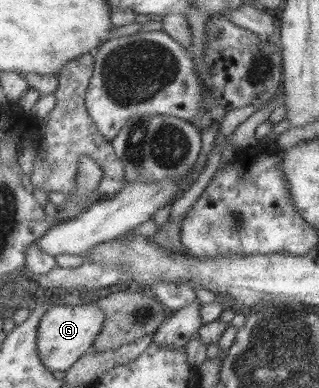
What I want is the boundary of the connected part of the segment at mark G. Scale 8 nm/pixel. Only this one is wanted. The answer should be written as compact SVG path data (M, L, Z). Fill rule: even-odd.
M92 296L75 306L68 306L65 303L50 305L37 322L39 325L37 325L35 344L37 344L37 355L41 364L51 372L67 372L84 351L90 350L93 339L97 337L103 325L103 313L94 303L94 296Z

